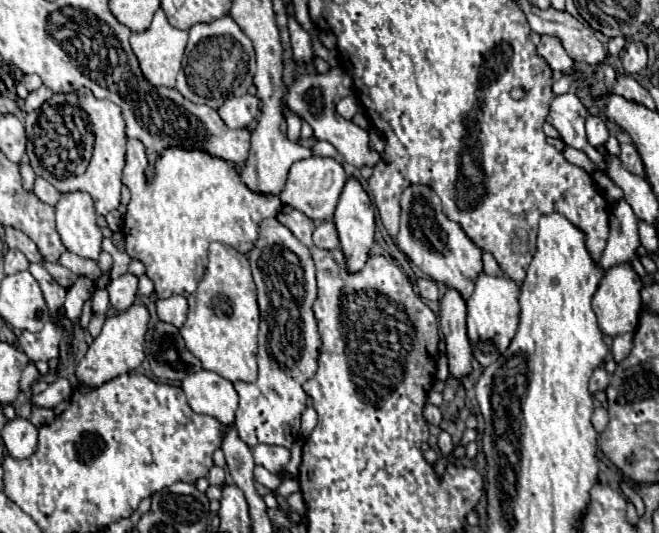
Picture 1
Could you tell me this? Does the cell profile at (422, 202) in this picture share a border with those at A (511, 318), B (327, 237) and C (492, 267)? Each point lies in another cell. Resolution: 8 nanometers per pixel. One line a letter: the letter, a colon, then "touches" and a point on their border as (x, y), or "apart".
A: touches (474, 286)
B: apart
C: touches (482, 262)

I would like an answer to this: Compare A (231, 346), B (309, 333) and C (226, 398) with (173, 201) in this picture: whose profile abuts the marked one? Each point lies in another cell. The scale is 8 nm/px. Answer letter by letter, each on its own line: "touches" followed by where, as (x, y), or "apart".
A: touches (208, 259)
B: touches (258, 231)
C: apart

